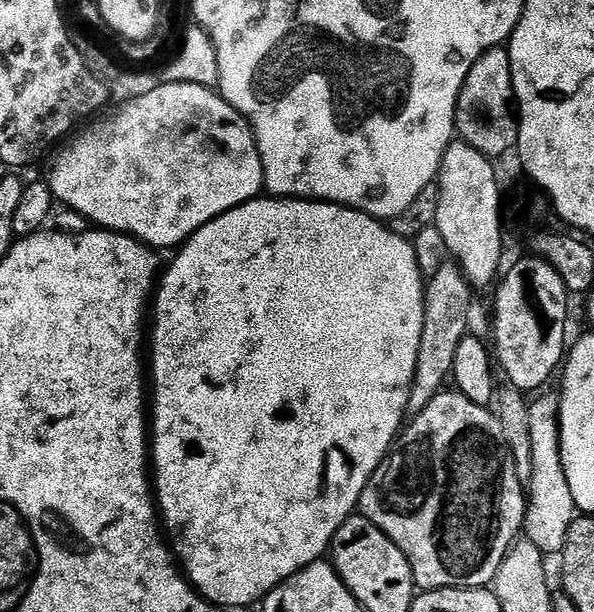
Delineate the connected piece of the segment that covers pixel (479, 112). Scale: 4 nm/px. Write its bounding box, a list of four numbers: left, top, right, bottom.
[453,46,518,158]

